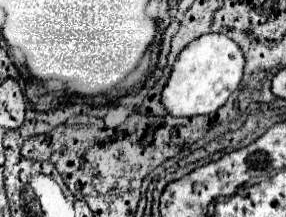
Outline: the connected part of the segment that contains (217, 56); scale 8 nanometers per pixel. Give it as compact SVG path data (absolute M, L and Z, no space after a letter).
M202 34L192 40L176 58L170 78L162 90L160 102L172 116L212 114L238 88L244 70L242 50L224 34Z

